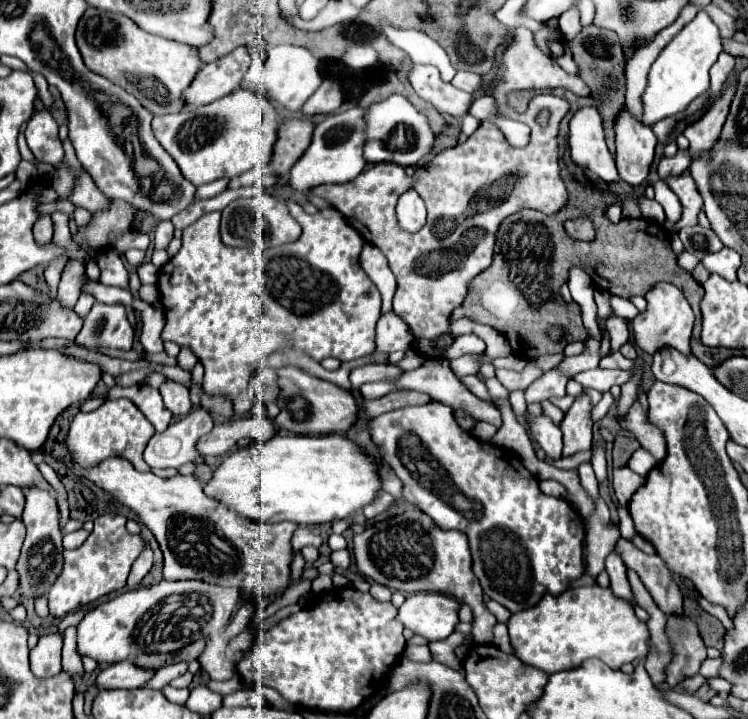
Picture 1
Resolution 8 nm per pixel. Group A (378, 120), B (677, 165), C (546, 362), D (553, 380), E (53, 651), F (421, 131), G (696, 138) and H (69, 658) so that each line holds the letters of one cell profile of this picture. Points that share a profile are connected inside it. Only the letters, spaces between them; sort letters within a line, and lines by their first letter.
A F
B
C
D
E
G
H

